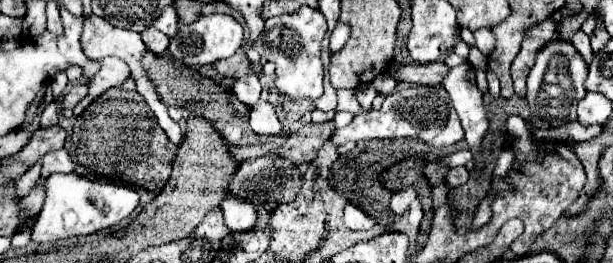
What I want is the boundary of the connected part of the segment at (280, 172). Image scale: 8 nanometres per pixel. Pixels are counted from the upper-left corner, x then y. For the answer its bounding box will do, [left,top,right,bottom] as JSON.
[225,153,303,207]

